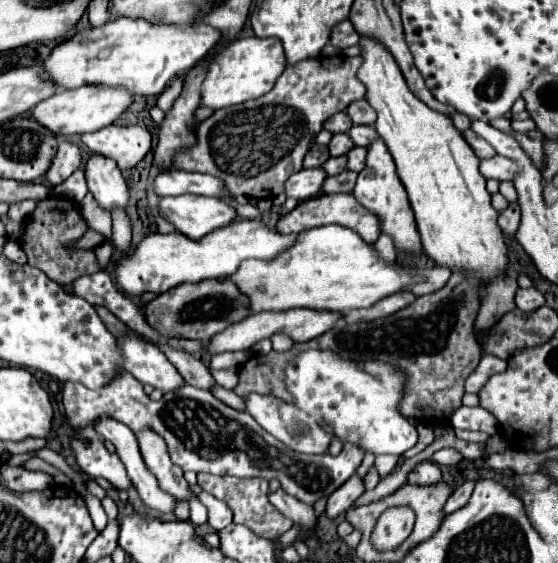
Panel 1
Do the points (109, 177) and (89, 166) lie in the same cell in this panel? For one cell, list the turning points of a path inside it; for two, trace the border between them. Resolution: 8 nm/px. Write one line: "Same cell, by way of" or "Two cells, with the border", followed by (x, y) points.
Same cell, by way of (105, 174)

